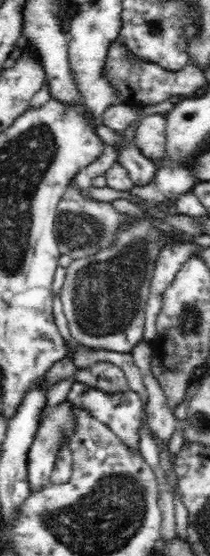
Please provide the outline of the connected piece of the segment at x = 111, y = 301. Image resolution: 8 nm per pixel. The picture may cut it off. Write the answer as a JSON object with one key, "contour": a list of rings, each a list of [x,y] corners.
{"contour":[[[138,221],[137,225],[118,233],[115,245],[97,255],[73,260],[66,268],[60,298],[72,338],[76,338],[80,345],[130,353],[132,348],[143,340],[145,307],[150,294],[151,278],[160,249],[168,240],[156,231],[152,222]]]}

